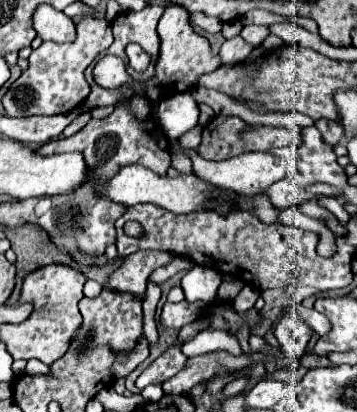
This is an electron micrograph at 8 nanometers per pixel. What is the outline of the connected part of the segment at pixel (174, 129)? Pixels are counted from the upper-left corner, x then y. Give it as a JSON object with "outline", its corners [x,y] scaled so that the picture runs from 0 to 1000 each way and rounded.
{"outline":[[[529,221],[496,226],[468,235],[445,255],[429,255],[429,279],[451,299],[473,337],[501,337],[518,318],[552,303],[557,255]]]}

